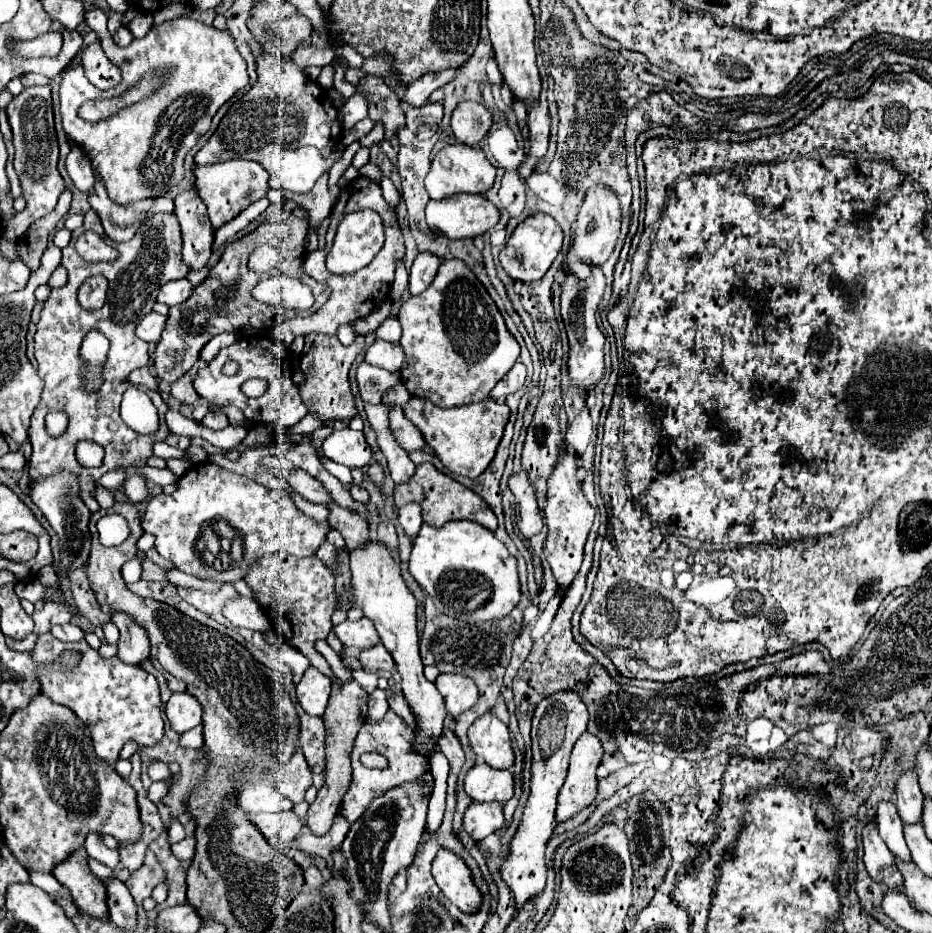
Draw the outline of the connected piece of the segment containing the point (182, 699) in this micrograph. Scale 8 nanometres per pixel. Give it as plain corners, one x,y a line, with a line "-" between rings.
172,694
166,704
166,718
174,732
182,734
202,722
202,706
190,694

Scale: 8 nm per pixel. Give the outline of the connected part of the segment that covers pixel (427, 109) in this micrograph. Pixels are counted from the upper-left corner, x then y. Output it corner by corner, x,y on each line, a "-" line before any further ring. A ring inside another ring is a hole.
428,102
418,108
409,106
406,110
406,128
412,130
422,140
432,138
438,130
440,122
442,122
442,104
440,102

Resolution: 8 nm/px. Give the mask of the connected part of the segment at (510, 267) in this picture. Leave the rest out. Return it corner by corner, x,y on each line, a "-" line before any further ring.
536,214
516,226
514,234
508,238
506,246
500,252
500,264
512,280
518,280
524,284
536,282
548,272
550,264
558,256
558,252
562,248
562,238
564,238
562,228
556,224
554,218
550,218
546,214

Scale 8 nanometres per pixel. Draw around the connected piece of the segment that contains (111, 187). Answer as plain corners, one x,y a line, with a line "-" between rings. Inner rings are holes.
88,10
84,14
84,24
98,32
104,52
122,70
122,84
110,90
98,90
88,84
82,66
68,70
60,84
64,130
70,140
90,156
94,170
100,174
109,198
115,203
126,206
144,198
166,196
184,180
184,158
190,148
196,146
198,138
210,130
212,116
248,84
246,62
238,54
228,30
216,30
190,16
152,26
144,38
134,38
126,48
114,44
106,22
102,20
102,10
-
150,64
176,64
176,70
160,92
98,124
88,124
78,118
78,106
82,102
120,96
140,80
142,72
158,68

